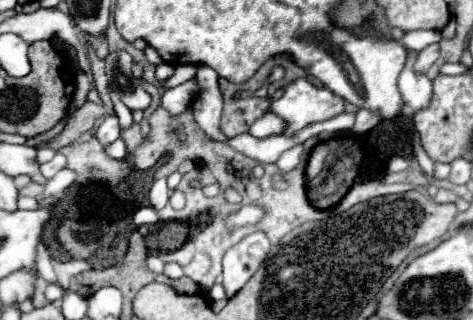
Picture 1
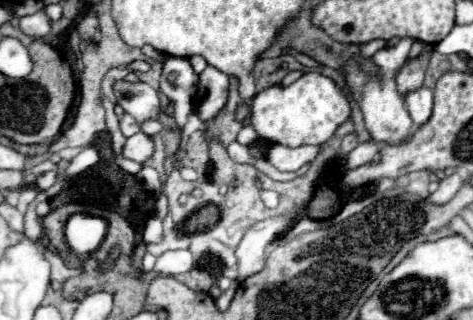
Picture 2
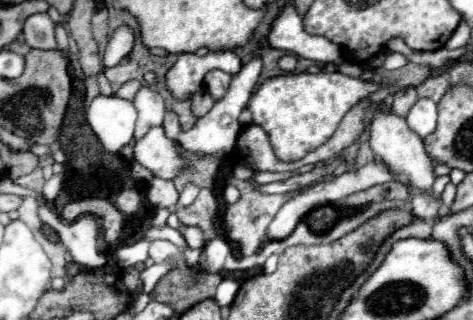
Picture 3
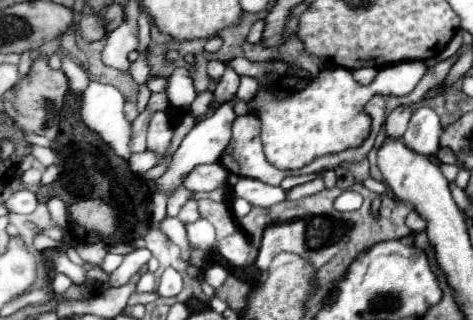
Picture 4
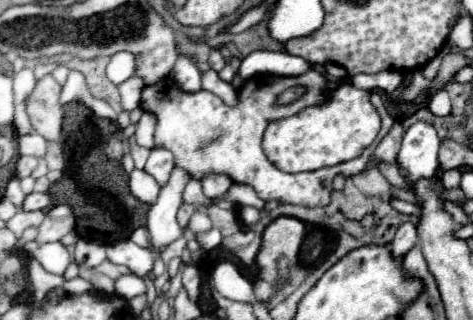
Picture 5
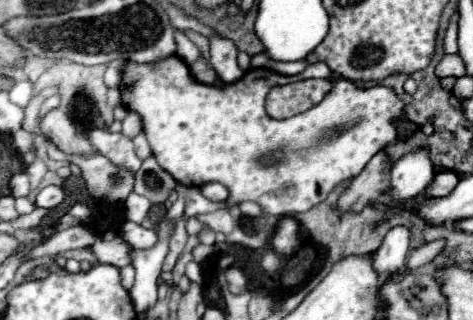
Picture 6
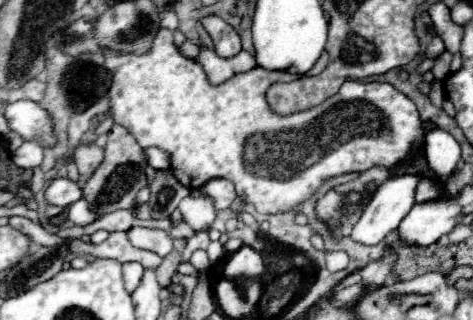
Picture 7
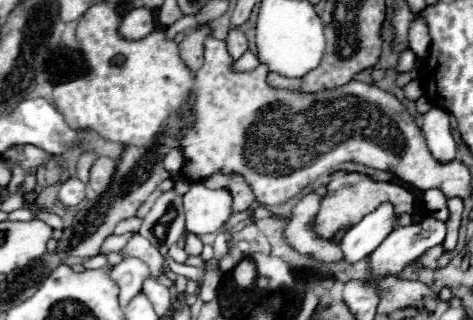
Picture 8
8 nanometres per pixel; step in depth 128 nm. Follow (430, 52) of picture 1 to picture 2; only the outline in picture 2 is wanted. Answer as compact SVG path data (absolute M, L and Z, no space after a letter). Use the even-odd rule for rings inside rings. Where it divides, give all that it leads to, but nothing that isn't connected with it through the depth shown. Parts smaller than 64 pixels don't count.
M422 54L422 56L418 56L416 60L410 60L408 64L402 66L400 74L396 76L396 88L398 88L398 94L400 94L402 98L422 86L424 68L426 68L426 64L428 64L428 58L430 58L430 54Z

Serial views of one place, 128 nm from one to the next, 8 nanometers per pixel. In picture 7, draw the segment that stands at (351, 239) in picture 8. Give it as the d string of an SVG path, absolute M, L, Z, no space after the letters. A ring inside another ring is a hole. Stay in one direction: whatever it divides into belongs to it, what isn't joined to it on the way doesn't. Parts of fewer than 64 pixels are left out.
M404 174L404 176L390 178L390 180L382 182L382 184L376 188L376 192L374 192L372 200L368 202L366 210L362 212L360 220L358 220L356 226L352 228L350 238L352 238L354 242L366 244L366 246L374 246L374 244L382 242L392 230L398 228L400 220L412 210L412 206L414 206L414 190L416 190L416 186L418 186L418 180L420 180L418 176Z

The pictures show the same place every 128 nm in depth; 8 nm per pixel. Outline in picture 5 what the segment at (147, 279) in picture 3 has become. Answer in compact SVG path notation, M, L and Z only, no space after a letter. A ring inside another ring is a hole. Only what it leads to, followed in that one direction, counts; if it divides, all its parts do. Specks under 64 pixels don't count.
M122 274L118 280L116 280L116 294L120 294L122 298L130 300L138 294L144 294L146 292L146 284L142 278L134 276L134 274Z

